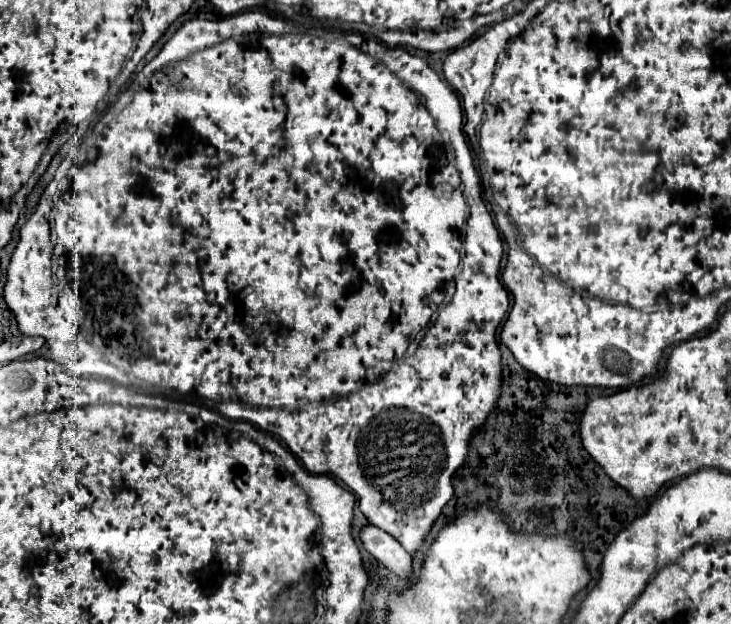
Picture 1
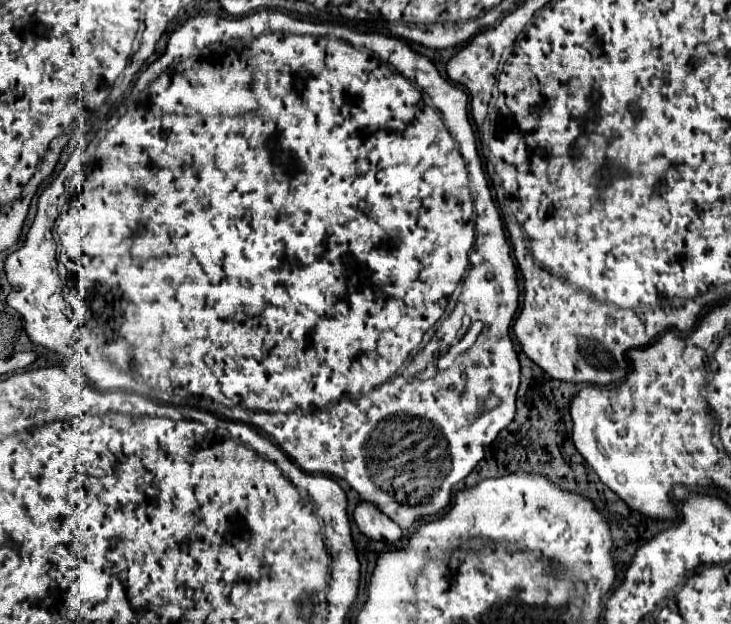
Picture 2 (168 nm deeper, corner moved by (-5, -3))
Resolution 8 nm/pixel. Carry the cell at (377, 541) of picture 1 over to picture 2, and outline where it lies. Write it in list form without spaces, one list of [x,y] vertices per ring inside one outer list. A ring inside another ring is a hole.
[[[361,500],[353,510],[353,518],[359,530],[373,540],[397,542],[401,538],[401,528],[393,520],[385,518],[385,514],[371,502]]]

